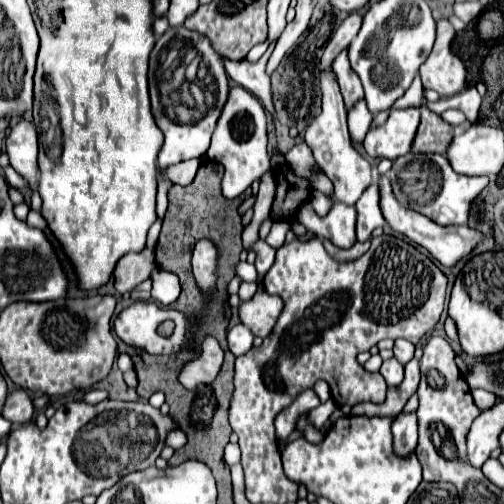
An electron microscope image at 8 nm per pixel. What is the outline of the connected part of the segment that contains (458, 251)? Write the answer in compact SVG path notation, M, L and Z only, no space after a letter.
M386 177L380 179L380 205L382 205L382 211L384 211L384 217L388 221L388 225L398 231L398 233L404 233L408 239L412 239L414 243L422 245L424 249L430 251L430 255L434 259L438 259L442 265L446 267L454 267L460 259L468 259L470 253L484 241L484 235L482 231L474 229L474 227L468 227L468 225L450 225L450 227L442 227L434 221L430 221L428 217L412 211L412 209L406 209L402 207L394 195L392 195L392 189L390 189L390 181Z

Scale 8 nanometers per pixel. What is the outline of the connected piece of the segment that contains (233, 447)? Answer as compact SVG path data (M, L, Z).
M228 443L228 445L226 445L224 459L226 459L226 463L228 463L230 467L240 463L240 447L238 447L238 443Z

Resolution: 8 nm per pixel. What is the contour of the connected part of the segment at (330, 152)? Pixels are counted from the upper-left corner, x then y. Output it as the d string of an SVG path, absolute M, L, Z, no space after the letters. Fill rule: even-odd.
M326 71L322 75L322 113L306 129L306 143L310 145L320 169L334 183L336 201L354 205L360 199L362 191L372 183L372 167L362 155L358 155L358 151L354 149L350 141L344 101L342 101L342 95L340 95L340 89L332 71Z

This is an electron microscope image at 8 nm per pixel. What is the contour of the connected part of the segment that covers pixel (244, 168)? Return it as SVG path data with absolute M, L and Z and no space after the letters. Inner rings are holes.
M230 87L228 101L222 109L218 125L212 135L212 145L208 149L208 159L224 165L222 193L228 199L238 197L250 187L256 179L260 179L270 169L268 157L268 135L266 135L266 111L262 103L248 93L244 87Z

